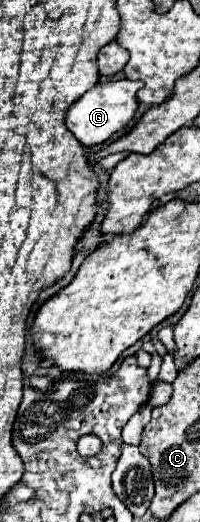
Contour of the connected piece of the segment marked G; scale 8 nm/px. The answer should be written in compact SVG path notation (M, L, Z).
M128 78L94 84L88 92L84 92L66 110L66 126L68 126L68 130L84 146L102 144L104 140L108 140L114 132L124 128L134 118L134 112L138 108L138 100L136 100L138 88L142 88L142 80L128 80Z

